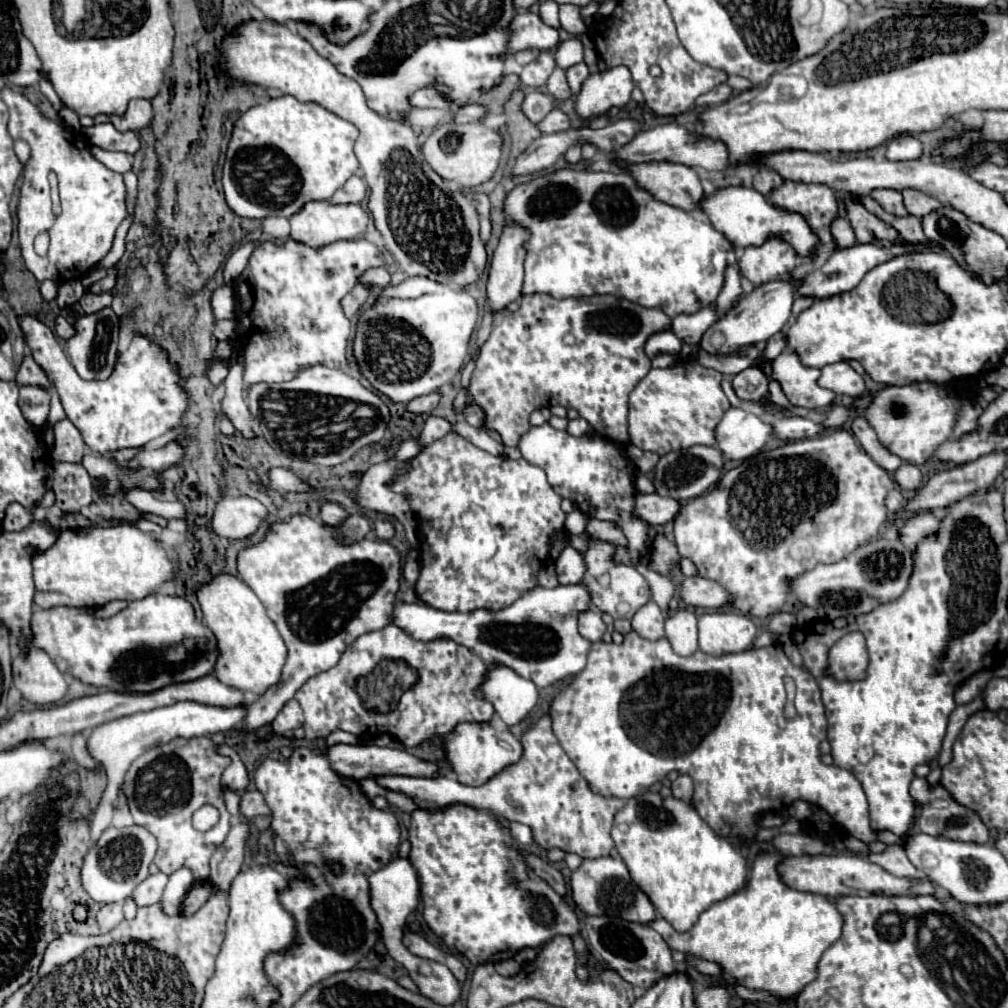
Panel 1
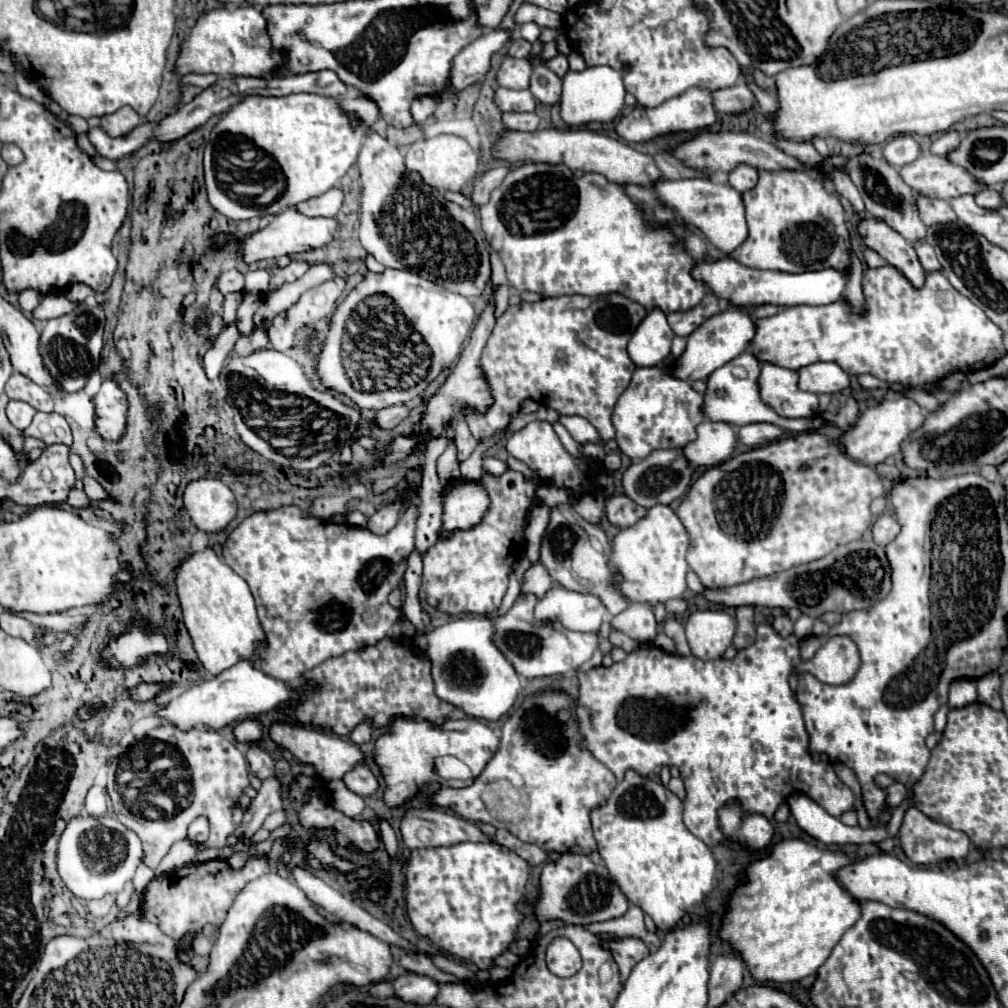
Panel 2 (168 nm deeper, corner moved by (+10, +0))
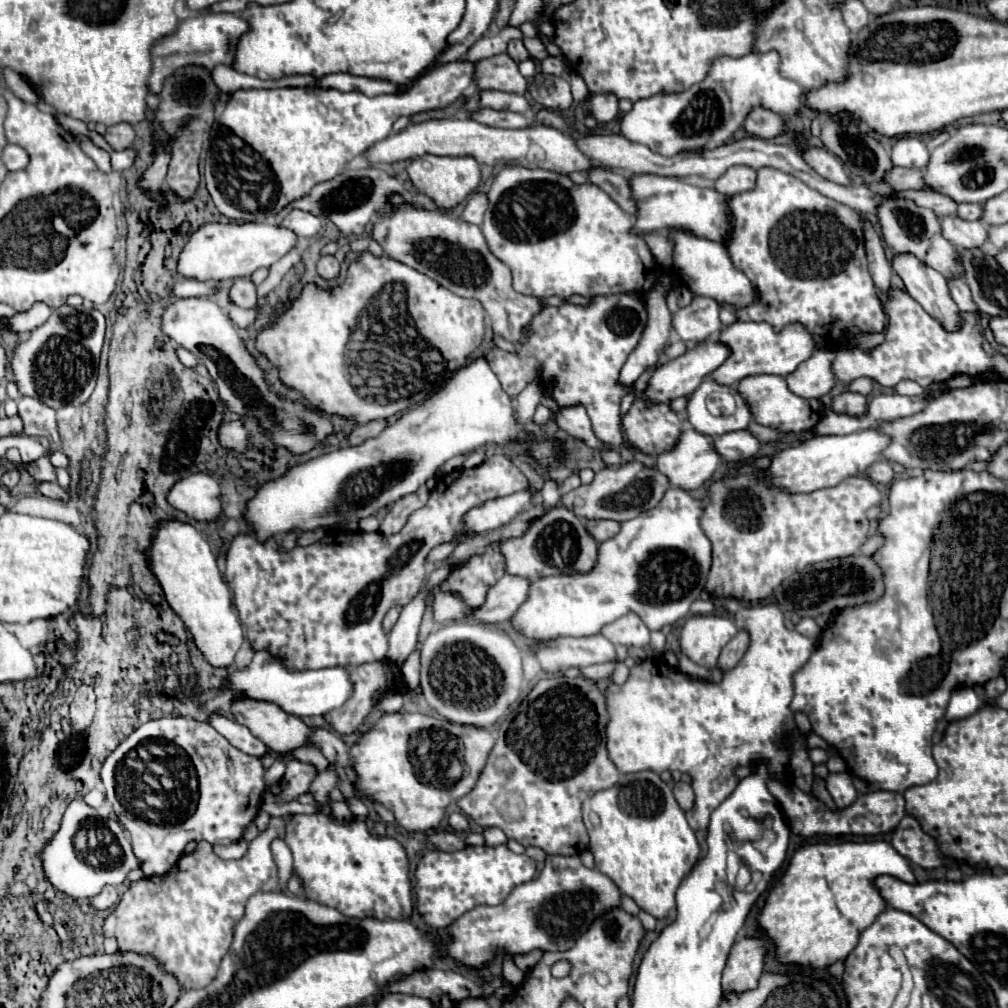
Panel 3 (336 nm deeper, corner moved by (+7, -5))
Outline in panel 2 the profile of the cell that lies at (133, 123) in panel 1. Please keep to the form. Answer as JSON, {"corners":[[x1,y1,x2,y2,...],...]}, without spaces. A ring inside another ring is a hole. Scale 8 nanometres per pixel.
{"corners":[[121,107,119,111,101,117,101,127,111,135,111,137,121,137,127,135,133,127,137,127,141,121,139,113,133,107]]}

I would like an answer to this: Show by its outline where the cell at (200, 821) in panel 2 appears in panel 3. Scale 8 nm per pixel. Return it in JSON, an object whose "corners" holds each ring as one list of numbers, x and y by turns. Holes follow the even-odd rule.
{"corners":[[292,816,270,818,268,828,250,842,248,854,240,860,222,860,214,854,208,842,200,842,196,844,194,852,184,854,166,874,132,882,118,906,104,918,104,936,116,938,118,950,122,952,136,952,140,956,156,958,160,968,180,982,182,990,208,986,214,980,224,954,230,950,230,944,234,940,234,926,244,916,248,898,256,892,270,892,278,888,278,874,270,844,276,838,284,838,284,830,290,820]]}

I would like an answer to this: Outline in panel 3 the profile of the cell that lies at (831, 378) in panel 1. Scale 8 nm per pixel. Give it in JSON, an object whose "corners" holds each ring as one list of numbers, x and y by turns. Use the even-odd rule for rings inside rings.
{"corners":[[816,350,792,374,786,376,788,388,804,398,820,398,828,394,838,382,832,372,832,360,834,352]]}

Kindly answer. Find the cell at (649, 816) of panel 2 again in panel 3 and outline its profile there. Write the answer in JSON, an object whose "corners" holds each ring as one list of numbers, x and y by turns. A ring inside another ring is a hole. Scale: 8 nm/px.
{"corners":[[656,772,622,774,620,782,596,792,582,804,594,868,606,874,642,910,654,918,666,918,676,908,674,894,680,882,700,860,698,840,670,786]]}

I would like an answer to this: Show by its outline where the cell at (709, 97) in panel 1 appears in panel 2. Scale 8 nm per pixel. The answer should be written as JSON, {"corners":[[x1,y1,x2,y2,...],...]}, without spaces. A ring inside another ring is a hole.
{"corners":[[739,81,733,87,725,87,725,89,715,89,711,91,713,97,713,107,721,113,739,113,745,109,751,109,755,97,753,93,747,89,747,85,743,81]]}

